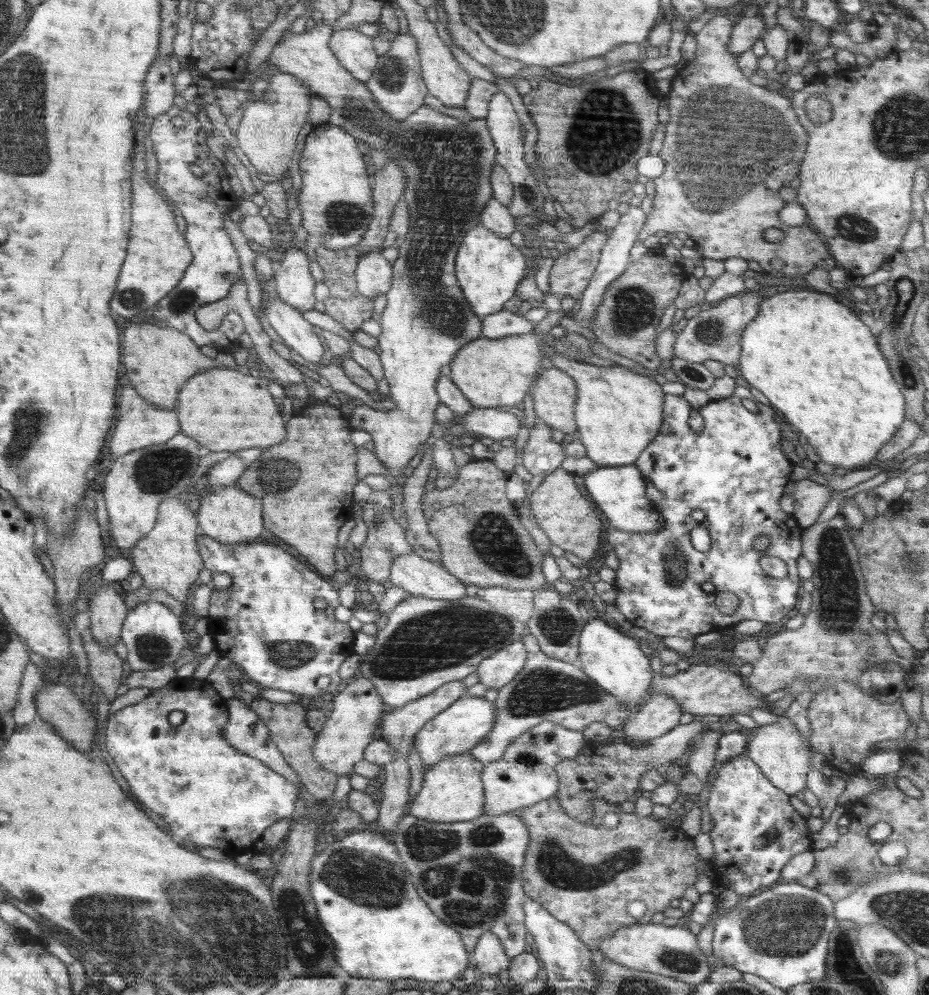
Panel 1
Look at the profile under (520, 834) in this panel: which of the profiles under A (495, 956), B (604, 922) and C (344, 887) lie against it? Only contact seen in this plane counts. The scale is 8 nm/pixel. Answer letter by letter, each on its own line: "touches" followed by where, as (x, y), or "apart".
A: touches (495, 935)
B: touches (525, 854)
C: touches (408, 870)

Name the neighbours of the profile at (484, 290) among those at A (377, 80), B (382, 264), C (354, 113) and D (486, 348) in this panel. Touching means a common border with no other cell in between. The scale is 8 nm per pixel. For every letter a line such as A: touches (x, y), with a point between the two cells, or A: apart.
A: apart
B: apart
C: touches (457, 275)
D: apart

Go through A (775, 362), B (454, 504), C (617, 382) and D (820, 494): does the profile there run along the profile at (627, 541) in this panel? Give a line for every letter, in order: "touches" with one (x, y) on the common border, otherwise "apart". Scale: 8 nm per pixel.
A: touches (787, 422)
B: apart
C: touches (662, 424)
D: touches (797, 522)

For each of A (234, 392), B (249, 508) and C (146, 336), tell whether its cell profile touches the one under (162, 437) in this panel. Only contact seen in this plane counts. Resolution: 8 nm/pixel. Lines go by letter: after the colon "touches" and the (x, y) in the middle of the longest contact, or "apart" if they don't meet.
A: touches (178, 420)
B: apart
C: touches (149, 401)

